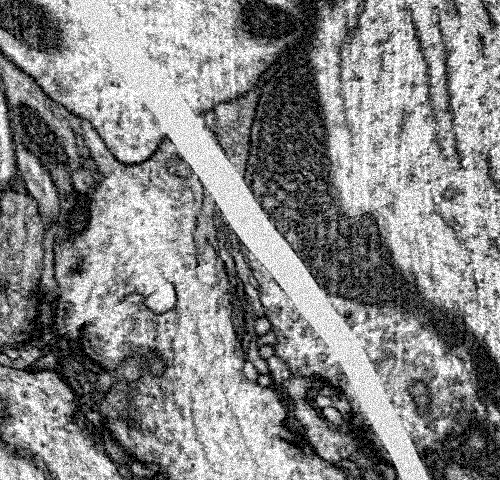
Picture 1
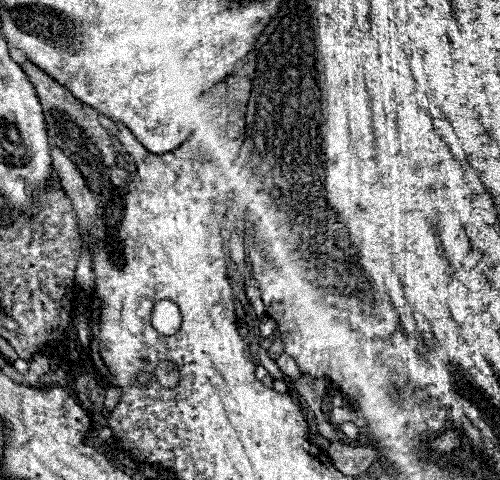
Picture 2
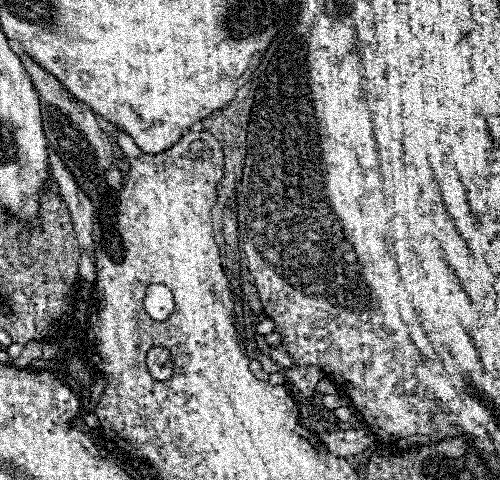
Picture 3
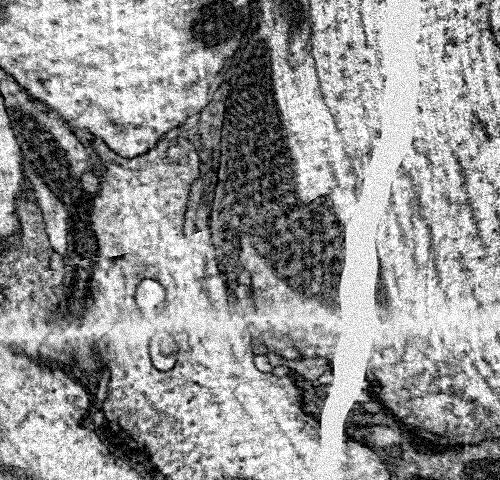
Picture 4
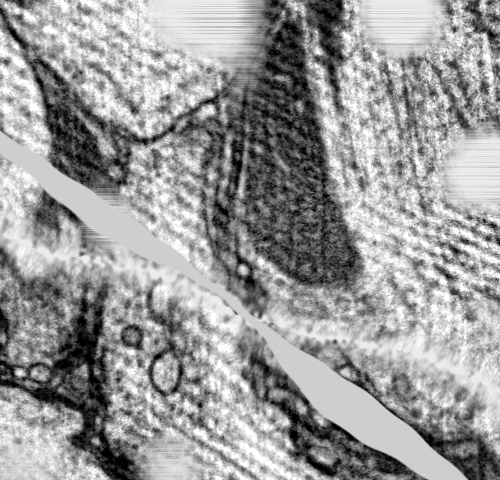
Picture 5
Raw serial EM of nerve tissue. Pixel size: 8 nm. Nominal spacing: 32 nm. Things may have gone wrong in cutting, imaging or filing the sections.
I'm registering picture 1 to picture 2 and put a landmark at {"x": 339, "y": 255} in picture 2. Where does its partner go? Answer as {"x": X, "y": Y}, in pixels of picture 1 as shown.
{"x": 372, "y": 257}

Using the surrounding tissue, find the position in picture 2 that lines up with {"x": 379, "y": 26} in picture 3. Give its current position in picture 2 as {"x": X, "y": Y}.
{"x": 374, "y": 5}

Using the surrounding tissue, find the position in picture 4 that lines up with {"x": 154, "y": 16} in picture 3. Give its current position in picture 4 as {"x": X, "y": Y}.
{"x": 122, "y": 17}

